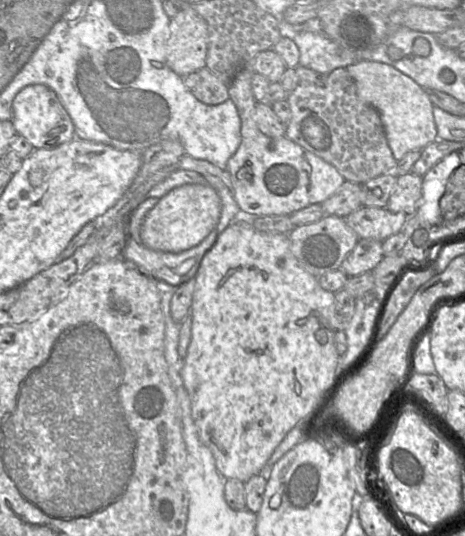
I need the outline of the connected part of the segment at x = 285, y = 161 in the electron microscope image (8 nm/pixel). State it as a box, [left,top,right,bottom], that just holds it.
[226,67,343,216]

